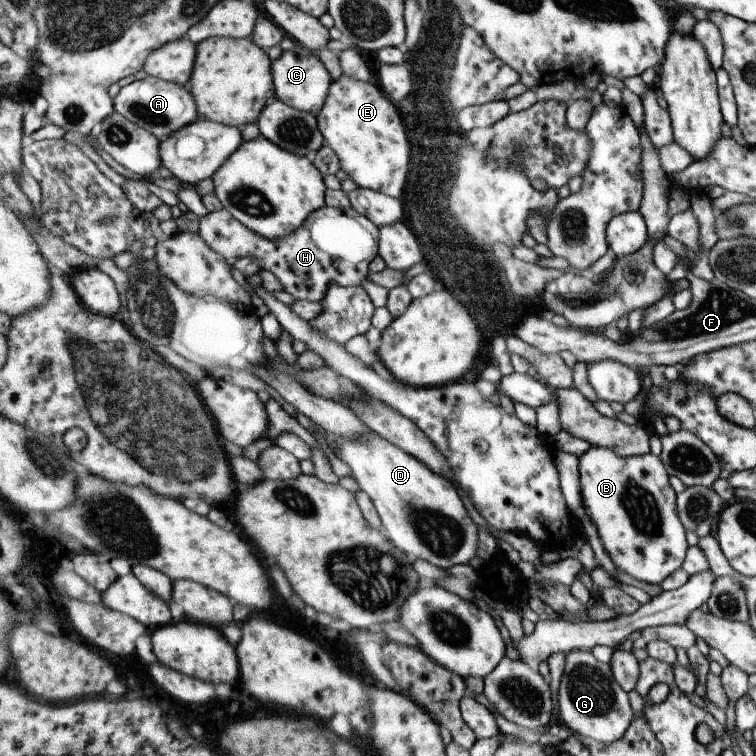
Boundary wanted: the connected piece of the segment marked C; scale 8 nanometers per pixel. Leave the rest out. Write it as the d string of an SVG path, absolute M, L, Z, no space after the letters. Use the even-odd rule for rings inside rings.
M294 41L294 48L285 51L272 64L273 78L276 84L275 98L281 99L300 111L321 112L329 96L331 84L331 74L325 68L325 64L319 60L319 56L304 47L299 42Z

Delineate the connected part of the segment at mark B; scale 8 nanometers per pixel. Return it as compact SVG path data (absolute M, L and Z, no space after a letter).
M590 447L580 457L583 504L597 526L603 548L618 569L649 584L663 584L684 566L690 547L664 461L651 453L622 457L609 447Z

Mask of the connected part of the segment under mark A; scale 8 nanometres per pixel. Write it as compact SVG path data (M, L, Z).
M149 75L124 86L114 102L116 112L139 124L141 128L153 132L160 142L165 142L174 132L191 126L200 118L196 97L189 86Z

